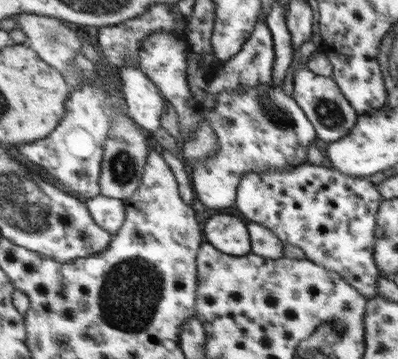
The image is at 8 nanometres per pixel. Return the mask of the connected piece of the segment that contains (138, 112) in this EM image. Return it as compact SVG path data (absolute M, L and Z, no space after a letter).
M123 67L118 70L124 83L126 114L149 134L161 128L160 117L167 108L167 99L139 67Z

